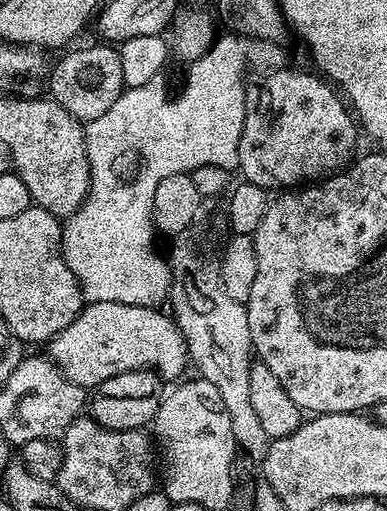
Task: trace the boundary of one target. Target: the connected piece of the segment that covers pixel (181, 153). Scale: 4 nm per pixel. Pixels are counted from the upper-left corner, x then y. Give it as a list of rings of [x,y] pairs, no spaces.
[[[240,34],[218,35],[214,39],[213,45],[199,59],[192,61],[188,65],[189,73],[185,76],[185,85],[181,88],[181,93],[174,100],[165,97],[165,88],[161,82],[144,84],[138,88],[126,88],[121,97],[117,99],[111,110],[107,114],[102,114],[99,118],[88,121],[84,125],[85,145],[87,146],[87,158],[89,159],[89,193],[81,204],[81,209],[68,217],[64,221],[61,229],[61,253],[75,278],[81,287],[81,295],[89,302],[123,302],[124,304],[134,304],[144,308],[157,308],[164,305],[169,299],[169,265],[166,257],[157,253],[157,248],[152,244],[155,229],[153,227],[153,211],[151,202],[155,198],[155,186],[163,182],[163,178],[171,178],[171,174],[180,172],[191,173],[199,166],[214,164],[226,170],[233,170],[238,167],[237,147],[240,142],[240,135],[243,134],[243,124],[245,118],[247,93],[245,94],[245,67],[249,64],[249,55],[252,54],[254,45],[246,37]]]

